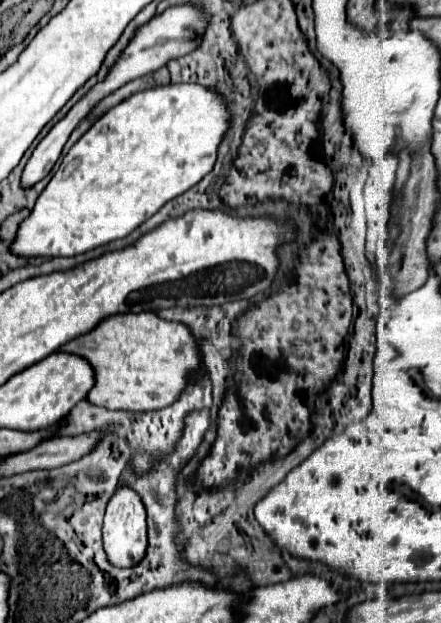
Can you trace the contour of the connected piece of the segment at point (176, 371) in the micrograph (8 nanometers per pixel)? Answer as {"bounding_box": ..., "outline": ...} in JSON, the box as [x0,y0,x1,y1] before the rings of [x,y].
{"bounding_box":[59,313,205,411],"outline":[[[125,313],[107,317],[93,331],[81,335],[59,351],[87,357],[95,369],[95,385],[87,401],[105,409],[157,411],[173,405],[189,379],[203,377],[205,365],[193,331],[179,321],[165,321],[155,313]]]}

